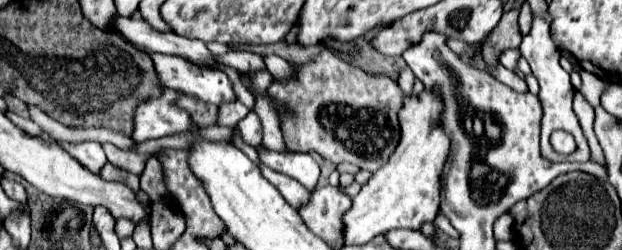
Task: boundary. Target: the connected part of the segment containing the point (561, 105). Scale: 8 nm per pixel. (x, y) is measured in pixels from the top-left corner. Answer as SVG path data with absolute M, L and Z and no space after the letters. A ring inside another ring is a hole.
M534 19L532 23L532 31L522 39L522 45L520 45L520 51L522 51L522 57L530 63L532 67L532 73L534 77L538 79L540 83L540 93L538 93L538 99L542 103L542 139L540 139L540 149L542 149L542 155L548 159L548 161L588 161L590 159L590 149L588 149L588 143L584 139L584 133L580 129L580 123L578 123L578 117L576 113L572 111L572 99L574 99L574 87L570 83L570 75L562 69L562 65L558 63L560 59L560 51L558 47L552 43L552 37L550 37L550 29L548 29L548 23L542 21L542 19ZM556 129L564 129L568 133L574 135L576 139L576 153L572 155L560 155L552 149L550 145L550 133L556 131Z

